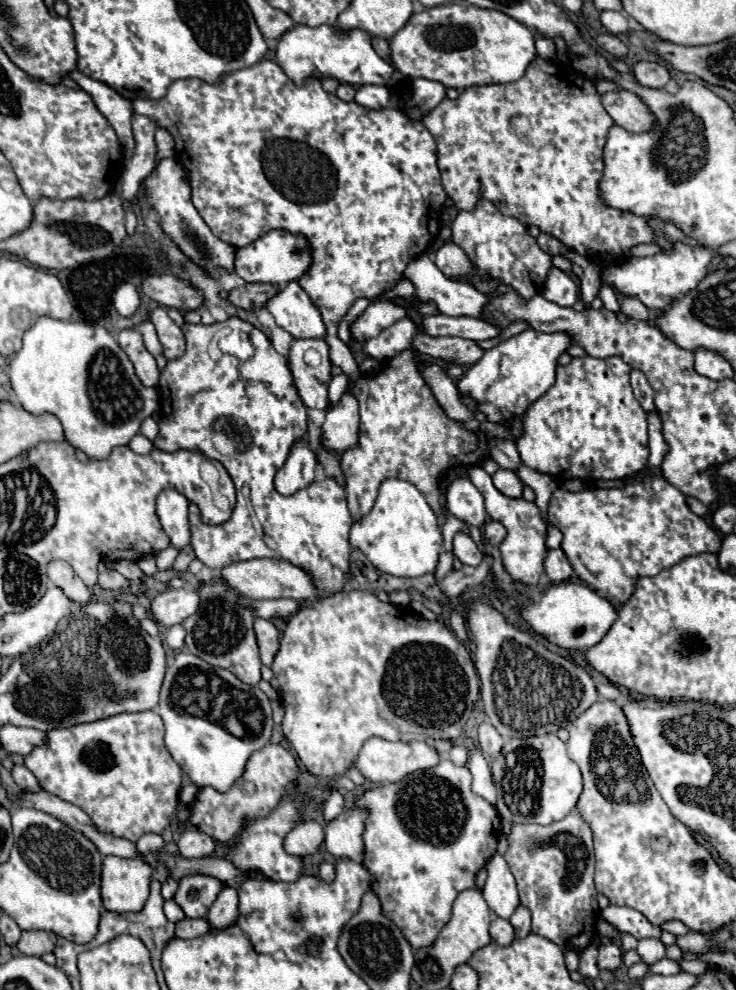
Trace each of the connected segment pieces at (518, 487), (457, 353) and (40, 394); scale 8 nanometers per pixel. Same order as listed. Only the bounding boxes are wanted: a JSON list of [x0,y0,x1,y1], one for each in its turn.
[[492,469,522,497],[412,333,484,363],[10,317,160,459]]

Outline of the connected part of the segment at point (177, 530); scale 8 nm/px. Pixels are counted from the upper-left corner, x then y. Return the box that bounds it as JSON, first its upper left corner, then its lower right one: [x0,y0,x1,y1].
[156,491,190,549]

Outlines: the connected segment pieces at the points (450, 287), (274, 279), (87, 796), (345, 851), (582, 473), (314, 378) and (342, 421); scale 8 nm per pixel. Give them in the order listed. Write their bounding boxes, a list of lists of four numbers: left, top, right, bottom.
[[404,253,492,321],[236,231,310,285],[24,711,182,843],[324,809,366,861],[516,355,648,481],[290,339,330,409],[322,393,358,453]]

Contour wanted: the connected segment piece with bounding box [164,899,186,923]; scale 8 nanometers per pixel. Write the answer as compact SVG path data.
M172 899L164 903L164 913L166 913L166 917L168 917L172 923L176 923L176 921L180 921L180 919L186 917L184 911L182 911L182 909L172 901Z

